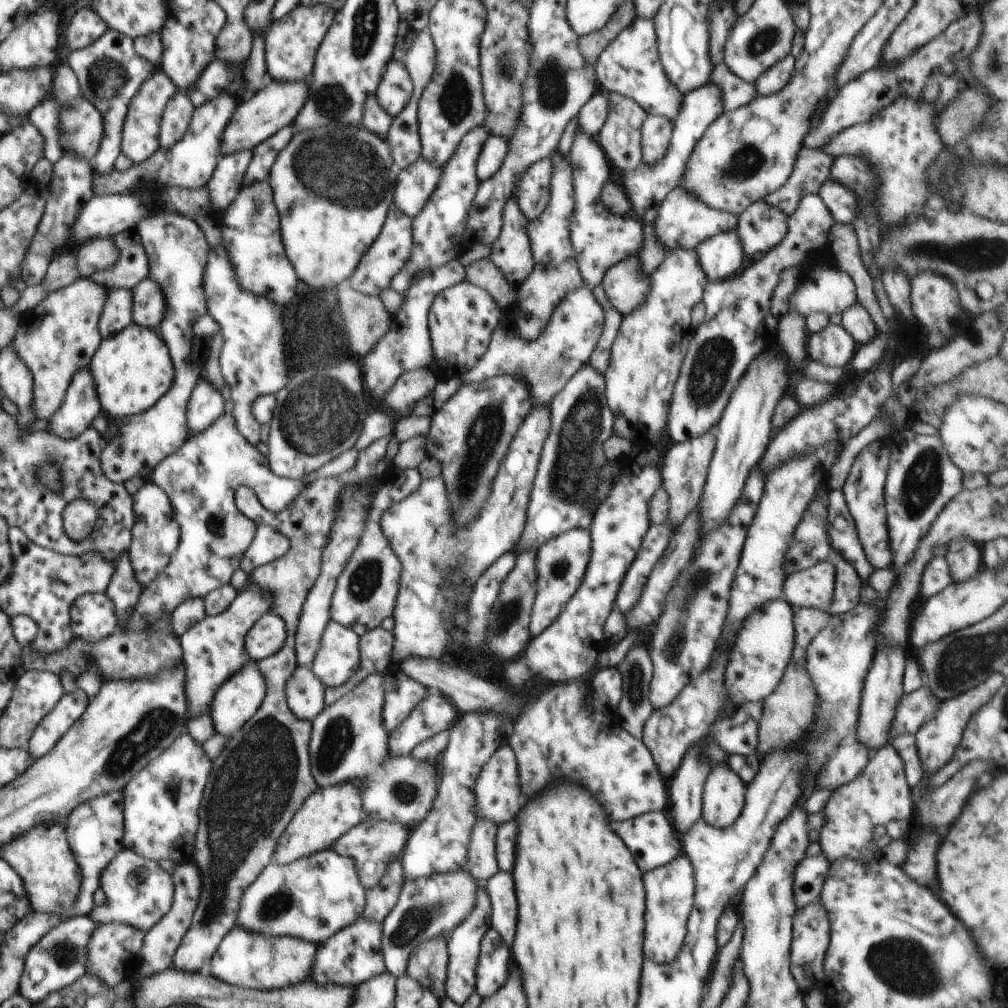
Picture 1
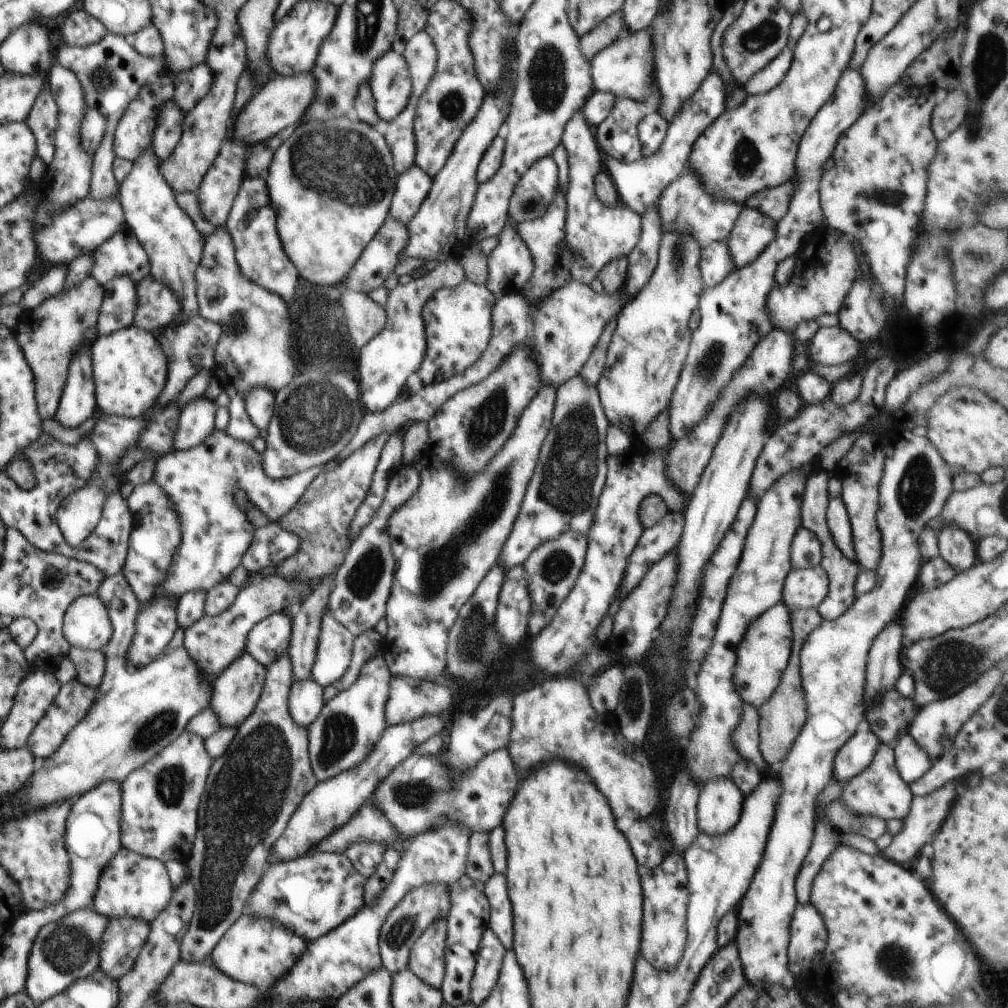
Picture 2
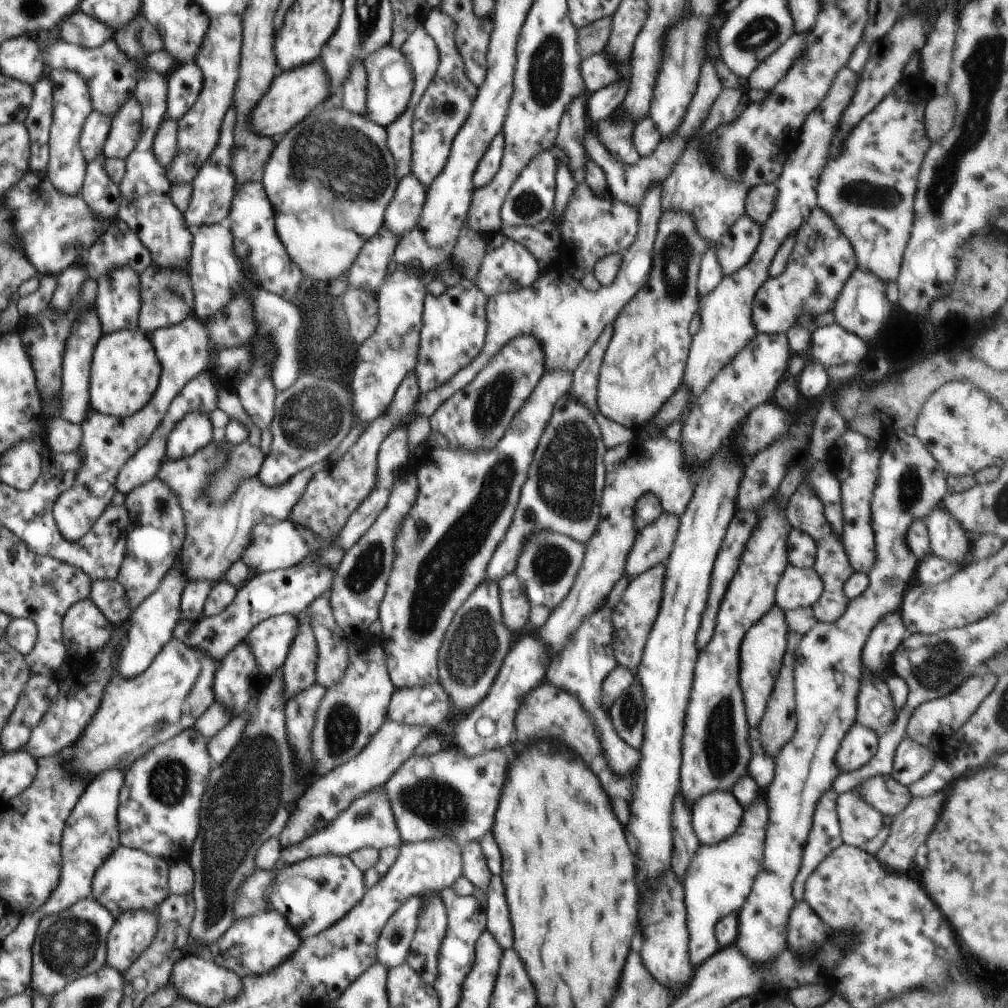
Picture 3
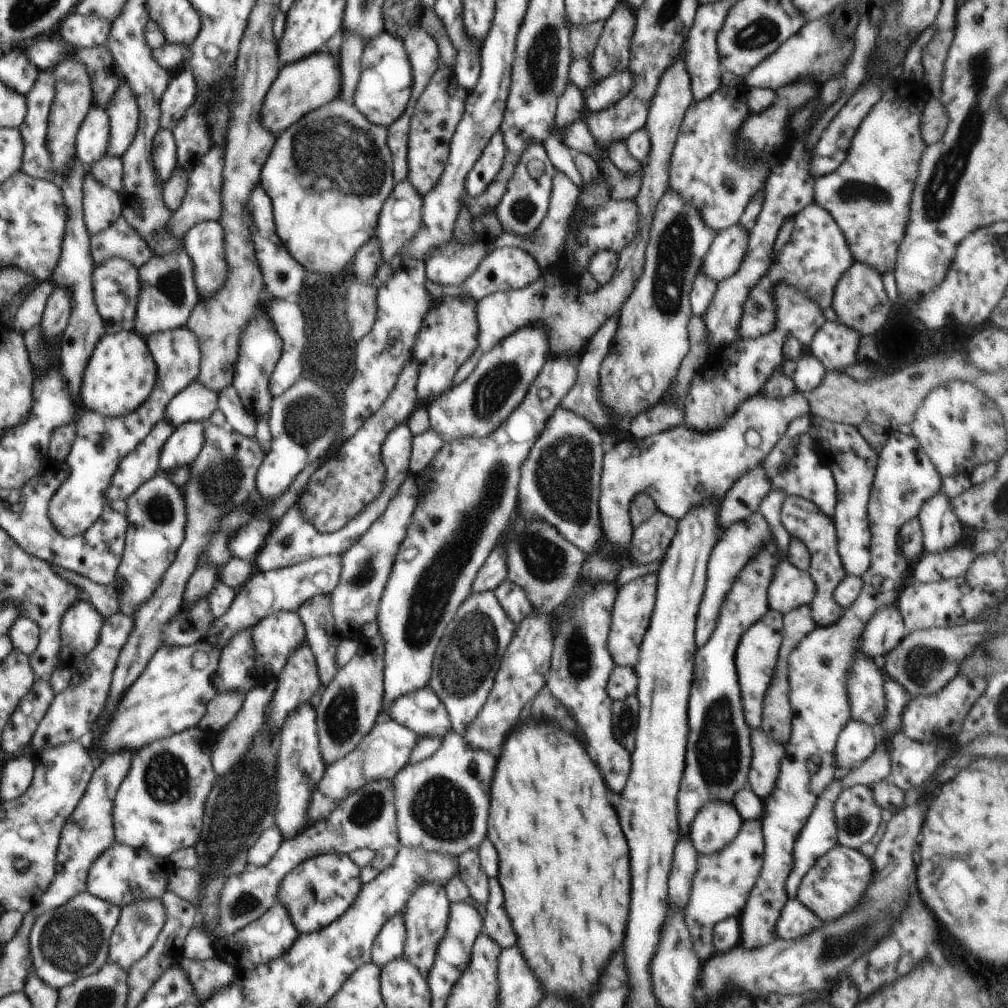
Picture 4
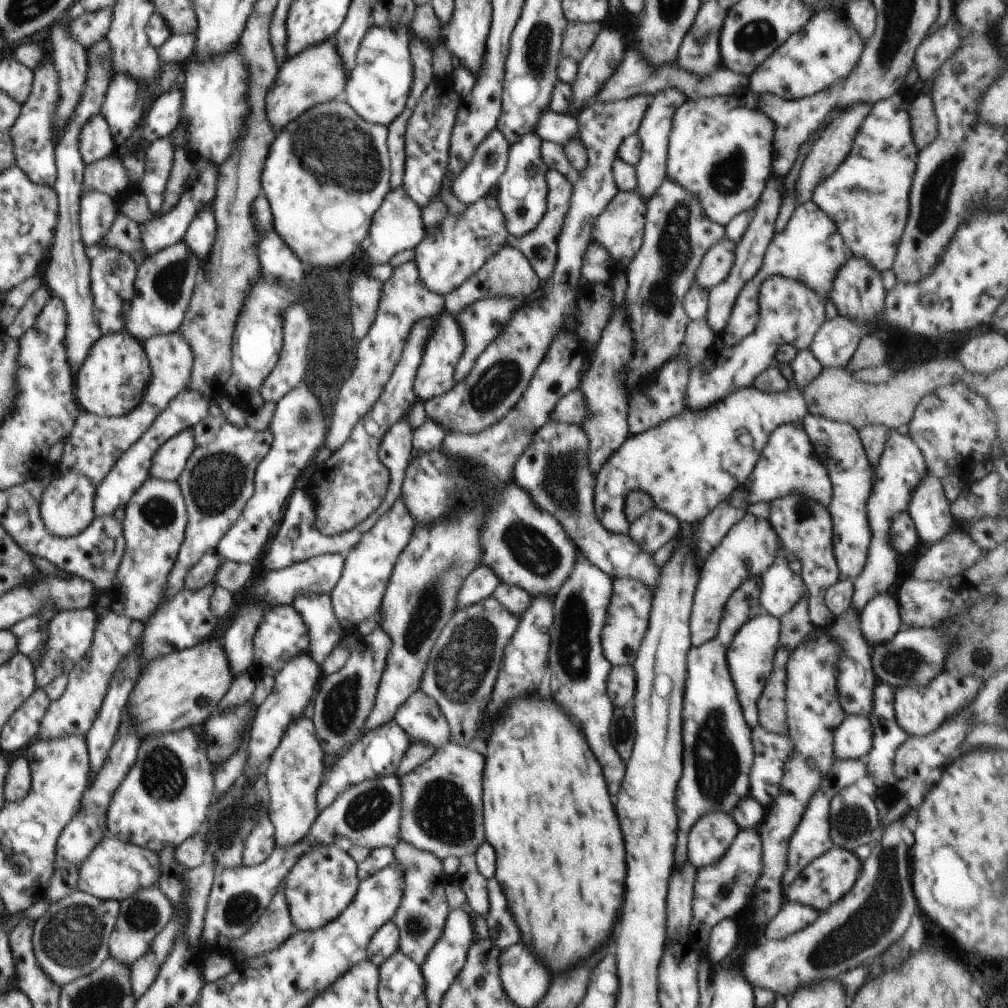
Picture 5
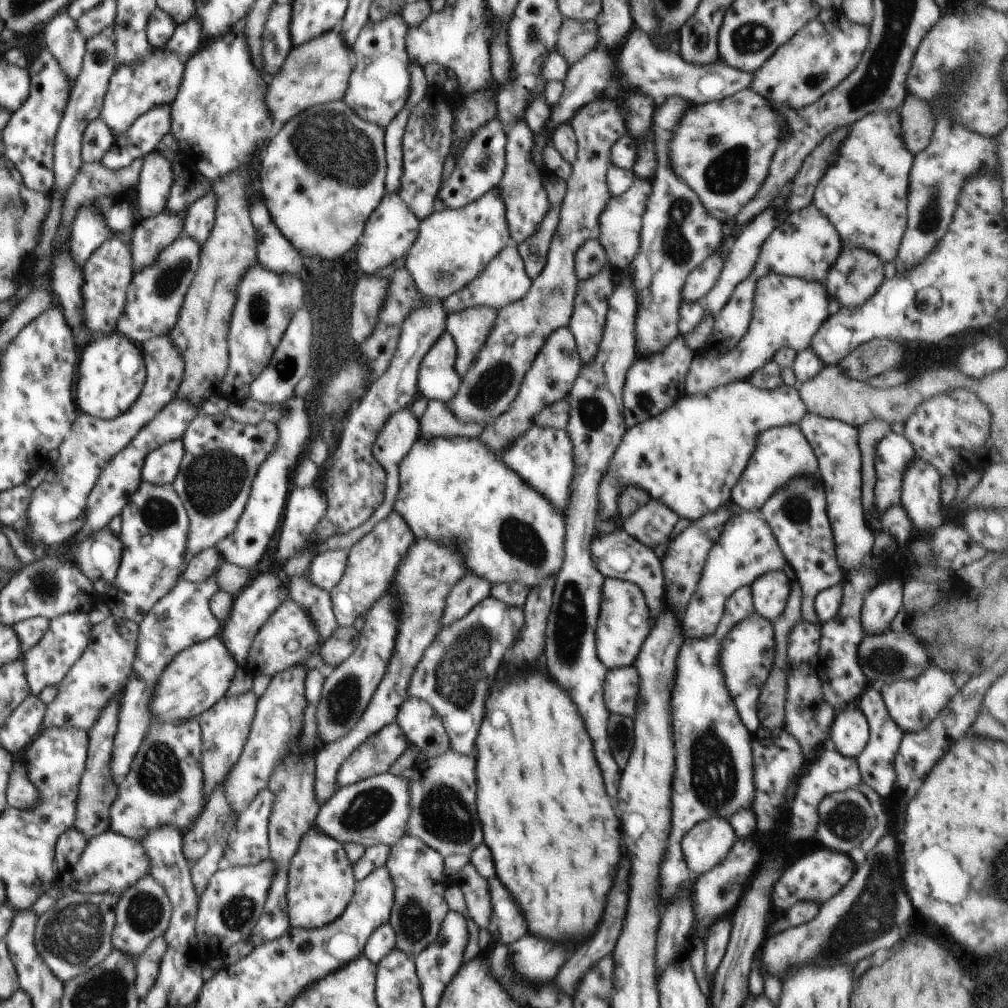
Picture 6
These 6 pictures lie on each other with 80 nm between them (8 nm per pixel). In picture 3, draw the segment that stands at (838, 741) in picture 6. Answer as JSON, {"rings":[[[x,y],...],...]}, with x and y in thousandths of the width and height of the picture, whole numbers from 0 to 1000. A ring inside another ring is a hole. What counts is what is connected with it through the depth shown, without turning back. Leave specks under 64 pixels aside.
{"rings":[[[851,716],[835,733],[828,755],[834,767],[842,767],[855,762],[869,747],[872,731],[866,724]]]}

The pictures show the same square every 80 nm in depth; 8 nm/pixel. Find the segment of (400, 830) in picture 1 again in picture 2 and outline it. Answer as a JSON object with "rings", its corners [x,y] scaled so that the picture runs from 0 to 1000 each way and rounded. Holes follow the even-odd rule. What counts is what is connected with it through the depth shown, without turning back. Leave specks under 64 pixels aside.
{"rings":[[[355,834],[345,839],[339,847],[343,848],[353,863],[362,871],[367,871],[379,855],[381,844],[385,841],[381,836]]]}

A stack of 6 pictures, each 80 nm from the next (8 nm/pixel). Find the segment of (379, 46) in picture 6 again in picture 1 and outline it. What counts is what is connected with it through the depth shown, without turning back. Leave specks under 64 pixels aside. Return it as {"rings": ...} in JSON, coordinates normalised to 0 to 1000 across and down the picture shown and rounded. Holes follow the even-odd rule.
{"rings":[[[386,61],[374,90],[371,92],[375,103],[387,115],[395,115],[403,107],[409,91],[410,81],[401,63]]]}

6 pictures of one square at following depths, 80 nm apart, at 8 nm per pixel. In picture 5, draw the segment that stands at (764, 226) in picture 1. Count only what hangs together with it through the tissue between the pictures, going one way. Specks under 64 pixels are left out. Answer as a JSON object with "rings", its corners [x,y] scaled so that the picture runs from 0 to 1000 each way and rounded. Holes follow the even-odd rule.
{"rings":[[[716,235],[702,247],[689,272],[689,280],[696,286],[705,288],[724,272],[729,257],[731,241],[722,235]]]}

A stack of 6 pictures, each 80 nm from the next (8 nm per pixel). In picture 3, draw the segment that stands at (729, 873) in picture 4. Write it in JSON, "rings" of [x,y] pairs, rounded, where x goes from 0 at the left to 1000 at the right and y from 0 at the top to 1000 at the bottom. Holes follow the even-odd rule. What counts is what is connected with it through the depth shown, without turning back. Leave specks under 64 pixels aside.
{"rings":[[[753,786],[752,793],[737,803],[734,819],[725,830],[711,835],[708,839],[696,837],[685,853],[679,881],[683,905],[681,913],[685,925],[685,954],[688,960],[692,960],[714,940],[709,928],[712,914],[722,907],[732,905],[744,887],[750,868],[755,862],[762,813],[760,786]]]}

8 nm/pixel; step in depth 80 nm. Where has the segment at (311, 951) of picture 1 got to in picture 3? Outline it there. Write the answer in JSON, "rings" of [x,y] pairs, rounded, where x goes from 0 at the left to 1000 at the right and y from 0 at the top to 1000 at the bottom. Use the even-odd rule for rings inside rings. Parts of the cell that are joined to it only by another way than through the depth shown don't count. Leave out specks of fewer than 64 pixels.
{"rings":[[[272,903],[258,909],[238,910],[217,933],[206,938],[214,956],[233,964],[239,971],[246,967],[263,967],[286,952],[299,938],[299,931],[287,915]]]}

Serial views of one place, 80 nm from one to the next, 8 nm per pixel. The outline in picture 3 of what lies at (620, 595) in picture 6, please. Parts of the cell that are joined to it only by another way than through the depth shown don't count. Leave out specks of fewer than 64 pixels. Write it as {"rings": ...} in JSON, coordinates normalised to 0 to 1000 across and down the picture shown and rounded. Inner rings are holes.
{"rings":[[[655,559],[653,562],[644,563],[641,567],[627,574],[616,591],[616,595],[607,606],[608,617],[608,648],[612,659],[621,661],[631,669],[631,663],[637,655],[637,647],[641,641],[641,635],[645,631],[647,619],[651,615],[651,609],[655,605],[655,595],[657,595],[657,579],[659,579],[659,569],[661,562]]]}

